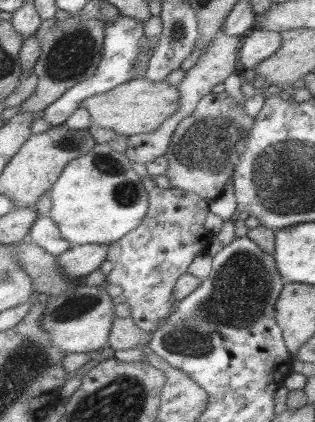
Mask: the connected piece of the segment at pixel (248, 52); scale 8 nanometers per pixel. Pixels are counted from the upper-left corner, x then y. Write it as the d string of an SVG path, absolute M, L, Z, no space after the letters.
M250 29L239 46L239 63L248 74L254 67L273 55L279 49L282 39L280 32L262 29Z

